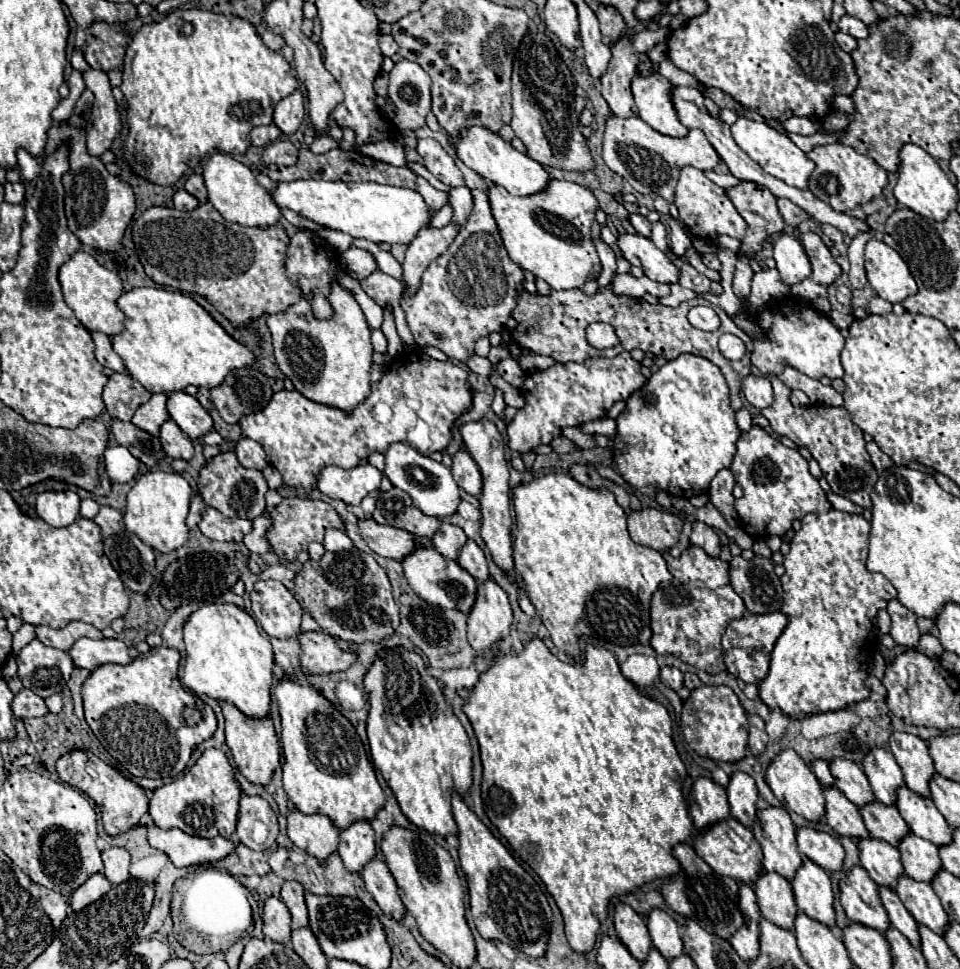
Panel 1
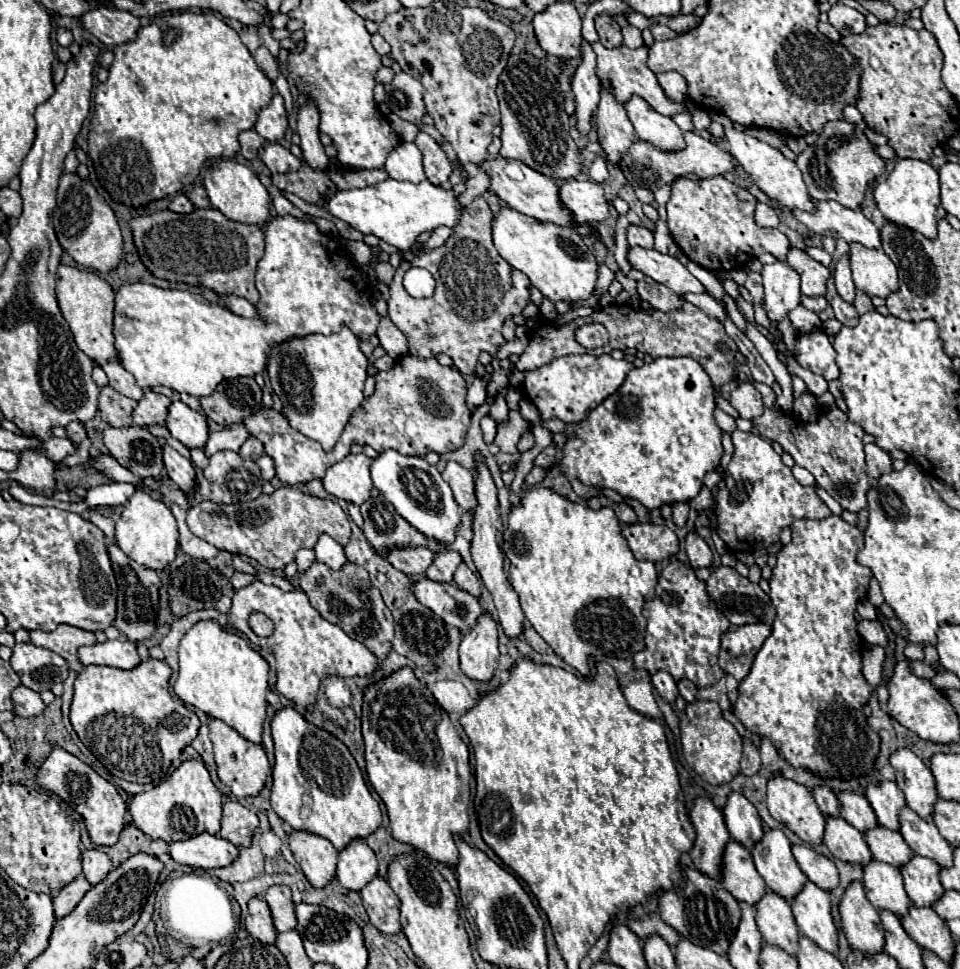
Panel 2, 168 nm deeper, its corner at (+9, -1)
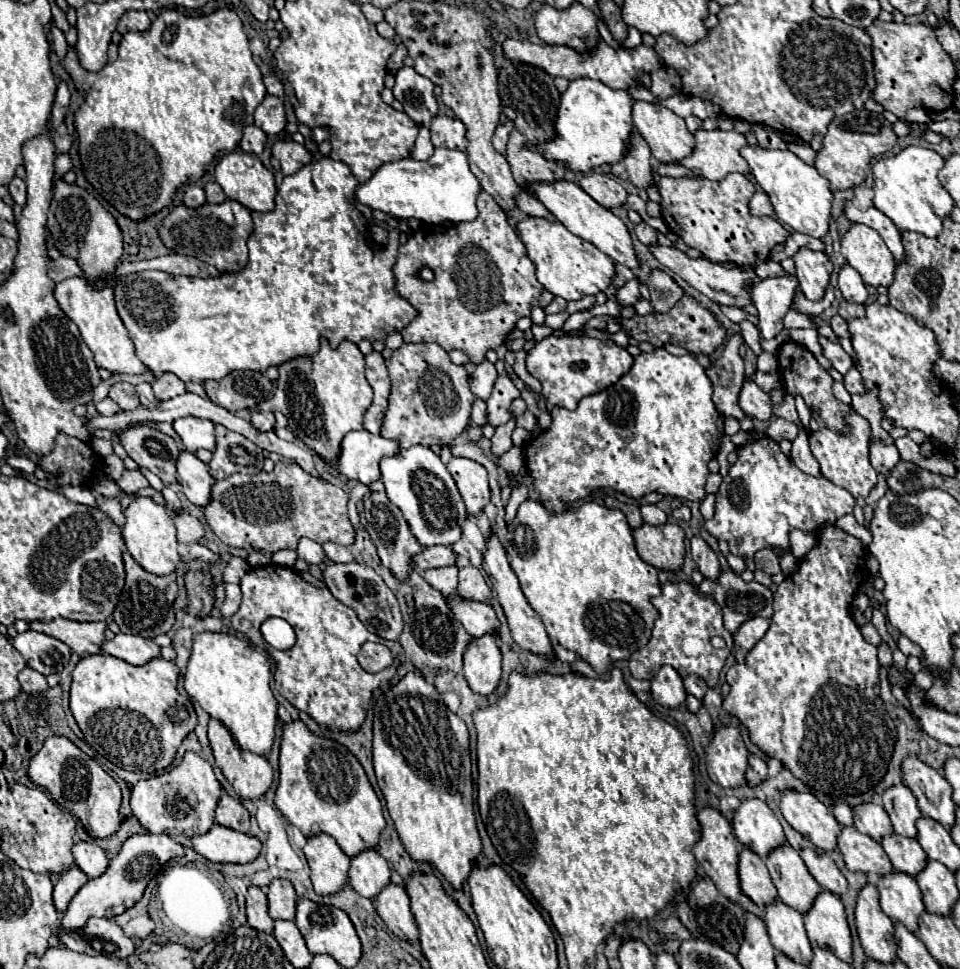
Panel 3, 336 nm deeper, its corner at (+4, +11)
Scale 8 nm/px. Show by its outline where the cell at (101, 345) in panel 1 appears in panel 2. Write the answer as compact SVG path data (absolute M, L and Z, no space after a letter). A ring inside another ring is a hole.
M120 362L104 364L102 370L108 374L110 386L112 386L116 392L120 392L120 394L124 394L124 396L128 396L128 398L132 398L132 400L136 400L136 402L144 396L144 390L136 384L134 376L132 376Z

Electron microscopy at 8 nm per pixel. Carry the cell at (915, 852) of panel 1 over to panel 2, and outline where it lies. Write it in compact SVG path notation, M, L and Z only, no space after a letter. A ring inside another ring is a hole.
M914 856L900 868L906 892L914 906L932 906L942 898L944 888L940 884L940 866L924 856Z

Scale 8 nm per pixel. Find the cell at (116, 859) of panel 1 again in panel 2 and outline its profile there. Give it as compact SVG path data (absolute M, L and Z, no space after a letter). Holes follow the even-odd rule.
M96 848L82 852L82 874L92 886L102 882L112 868L114 866L108 860L108 856L104 856L104 852L100 852Z

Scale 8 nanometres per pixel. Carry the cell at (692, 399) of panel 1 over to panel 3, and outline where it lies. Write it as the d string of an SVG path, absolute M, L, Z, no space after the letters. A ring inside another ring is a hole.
M655 348L651 354L641 352L619 382L597 394L585 396L577 410L555 406L551 412L553 424L523 446L527 470L545 506L553 512L565 510L565 502L581 500L595 488L613 488L633 498L657 492L661 496L703 500L705 476L709 474L707 464L717 456L723 440L723 416L711 400L711 386L705 368L695 356L673 356L665 348Z

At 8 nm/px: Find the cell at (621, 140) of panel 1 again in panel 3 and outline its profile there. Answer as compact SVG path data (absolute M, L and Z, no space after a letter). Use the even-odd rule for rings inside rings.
M699 128L695 132L693 152L685 160L679 160L679 164L693 170L693 174L709 180L721 180L731 172L749 174L749 164L739 154L739 150L745 144L747 144L745 136L735 130L707 132Z

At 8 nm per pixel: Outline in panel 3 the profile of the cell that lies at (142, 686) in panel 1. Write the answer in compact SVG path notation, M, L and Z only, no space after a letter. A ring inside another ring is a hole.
M109 654L81 658L73 672L71 712L85 740L123 770L163 774L183 738L197 726L191 700L177 692L177 676L177 664L165 658L153 658L143 666L131 666ZM99 722L109 726L99 726Z

